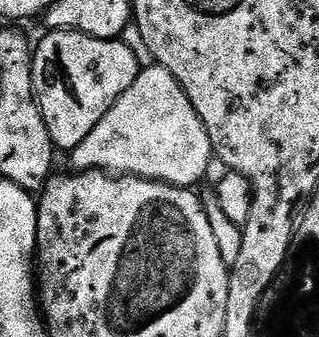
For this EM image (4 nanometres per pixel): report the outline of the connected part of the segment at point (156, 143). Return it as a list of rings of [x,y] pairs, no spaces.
[[[156,64],[142,69],[135,84],[91,128],[91,136],[71,151],[72,169],[77,172],[103,170],[114,176],[150,178],[186,188],[196,187],[196,182],[204,179],[207,164],[214,156],[207,128],[203,128],[203,120],[187,100],[187,92],[167,68]]]

